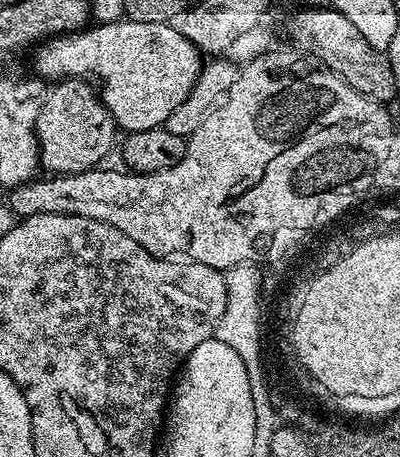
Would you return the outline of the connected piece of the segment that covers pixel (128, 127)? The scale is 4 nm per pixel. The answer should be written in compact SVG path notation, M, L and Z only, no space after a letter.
M118 19L93 23L80 31L54 35L40 42L32 53L34 71L41 77L50 77L50 82L56 83L62 79L92 79L96 82L101 102L112 115L118 130L126 134L162 128L171 111L175 111L175 107L179 107L179 103L191 95L203 66L201 50L193 46L191 39L187 39L176 24L168 21Z

